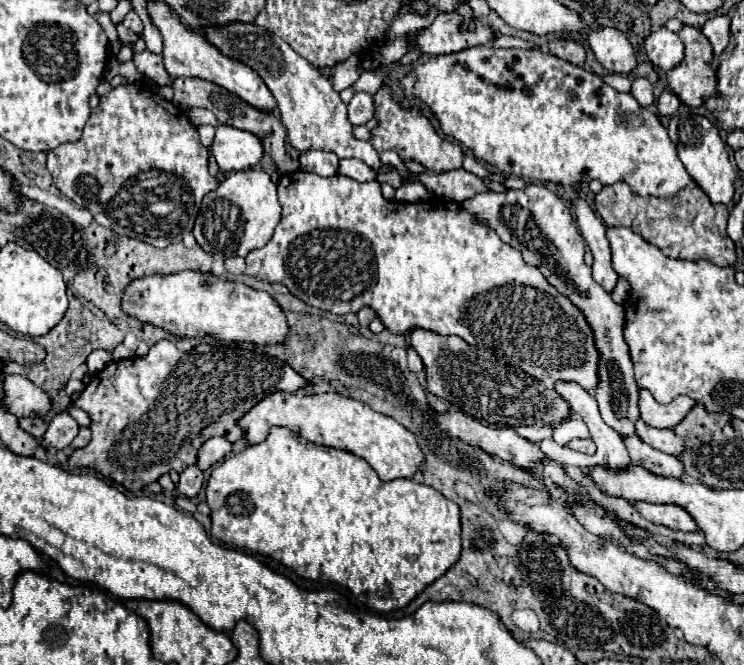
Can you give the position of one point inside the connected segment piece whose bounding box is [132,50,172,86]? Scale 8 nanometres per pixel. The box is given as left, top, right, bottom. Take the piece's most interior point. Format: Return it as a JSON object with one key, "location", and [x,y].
{"location":[149,64]}

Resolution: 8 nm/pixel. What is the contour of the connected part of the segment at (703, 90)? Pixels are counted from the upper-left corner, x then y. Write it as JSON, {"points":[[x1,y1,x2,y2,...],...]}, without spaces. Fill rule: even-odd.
{"points":[[684,26,680,30,680,40,684,42,686,46,686,56,684,60,666,72,668,76,668,86,672,88,672,92,686,104,686,106,702,106,708,98,716,98,716,70,712,68,712,46,708,42,708,38,694,26]]}

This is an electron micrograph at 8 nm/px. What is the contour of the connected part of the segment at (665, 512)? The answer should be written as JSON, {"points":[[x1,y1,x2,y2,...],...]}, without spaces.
{"points":[[636,502,634,508,640,512,642,518,668,526,672,530,682,530,682,532,694,532,698,530,694,518,680,506,674,504,650,504,650,502]]}

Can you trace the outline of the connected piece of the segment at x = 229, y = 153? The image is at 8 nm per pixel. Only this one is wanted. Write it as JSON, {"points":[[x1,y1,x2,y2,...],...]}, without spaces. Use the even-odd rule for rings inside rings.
{"points":[[218,126,212,144,212,154,220,170,232,172,232,170,248,170,260,164,264,150,260,138,252,136,252,132,244,132,232,126]]}

